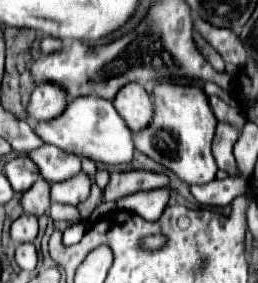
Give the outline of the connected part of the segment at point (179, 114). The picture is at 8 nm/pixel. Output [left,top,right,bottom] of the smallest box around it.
[135,84,217,186]

